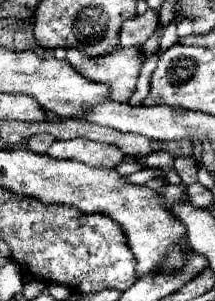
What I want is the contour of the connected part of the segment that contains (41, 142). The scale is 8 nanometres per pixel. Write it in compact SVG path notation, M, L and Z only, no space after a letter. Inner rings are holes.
M36 134L36 136L30 136L30 138L28 138L28 148L30 148L32 152L46 154L54 140L56 140L56 138L54 138L52 134Z

